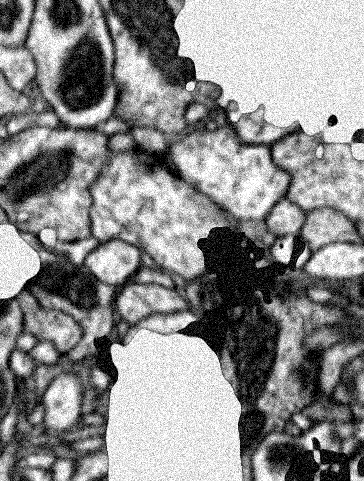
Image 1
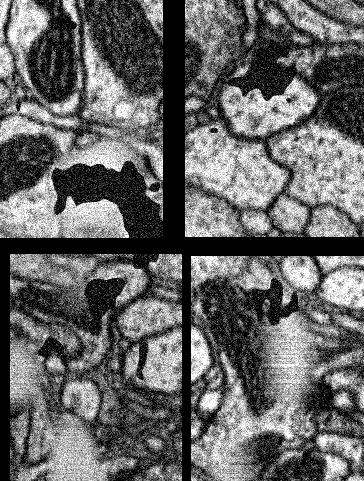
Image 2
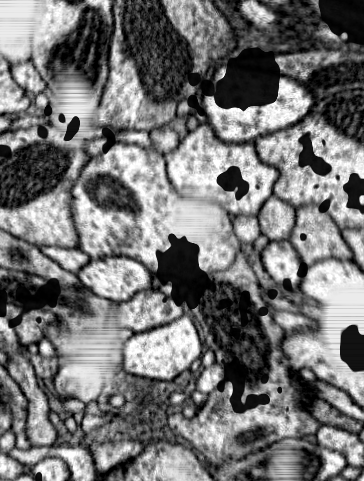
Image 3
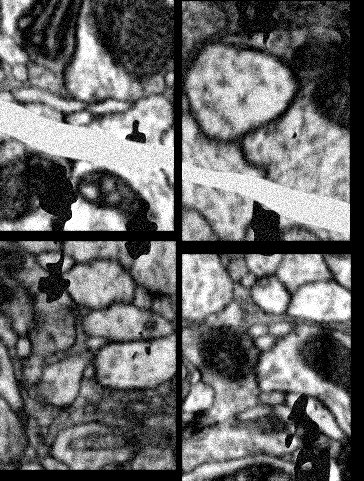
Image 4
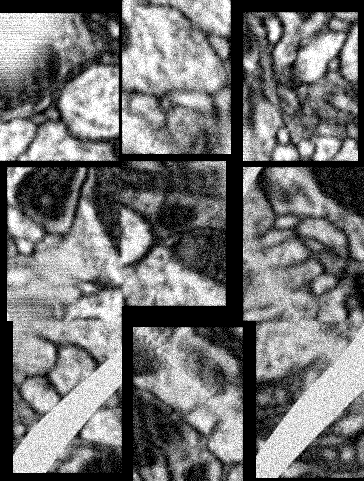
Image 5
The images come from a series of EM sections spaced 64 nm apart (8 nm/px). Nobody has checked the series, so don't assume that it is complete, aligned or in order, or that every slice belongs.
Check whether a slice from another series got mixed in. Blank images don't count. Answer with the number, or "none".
none

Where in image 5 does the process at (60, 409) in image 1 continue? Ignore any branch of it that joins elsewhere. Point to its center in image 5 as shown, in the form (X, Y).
(312, 64)

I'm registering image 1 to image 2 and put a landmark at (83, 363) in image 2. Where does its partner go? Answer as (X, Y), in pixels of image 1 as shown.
(76, 348)

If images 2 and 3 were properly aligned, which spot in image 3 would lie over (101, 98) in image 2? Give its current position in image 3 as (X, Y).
(127, 99)

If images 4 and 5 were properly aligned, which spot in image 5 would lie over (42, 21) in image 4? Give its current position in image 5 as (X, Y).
(44, 190)

